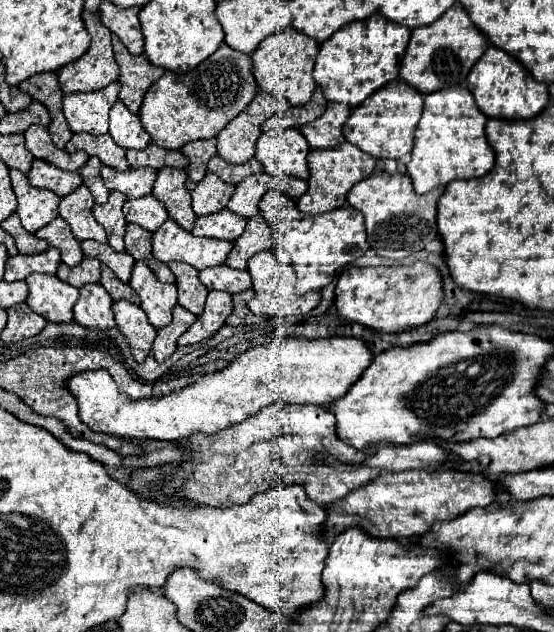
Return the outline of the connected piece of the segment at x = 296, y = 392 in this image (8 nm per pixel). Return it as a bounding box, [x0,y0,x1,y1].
[66,338,372,442]

